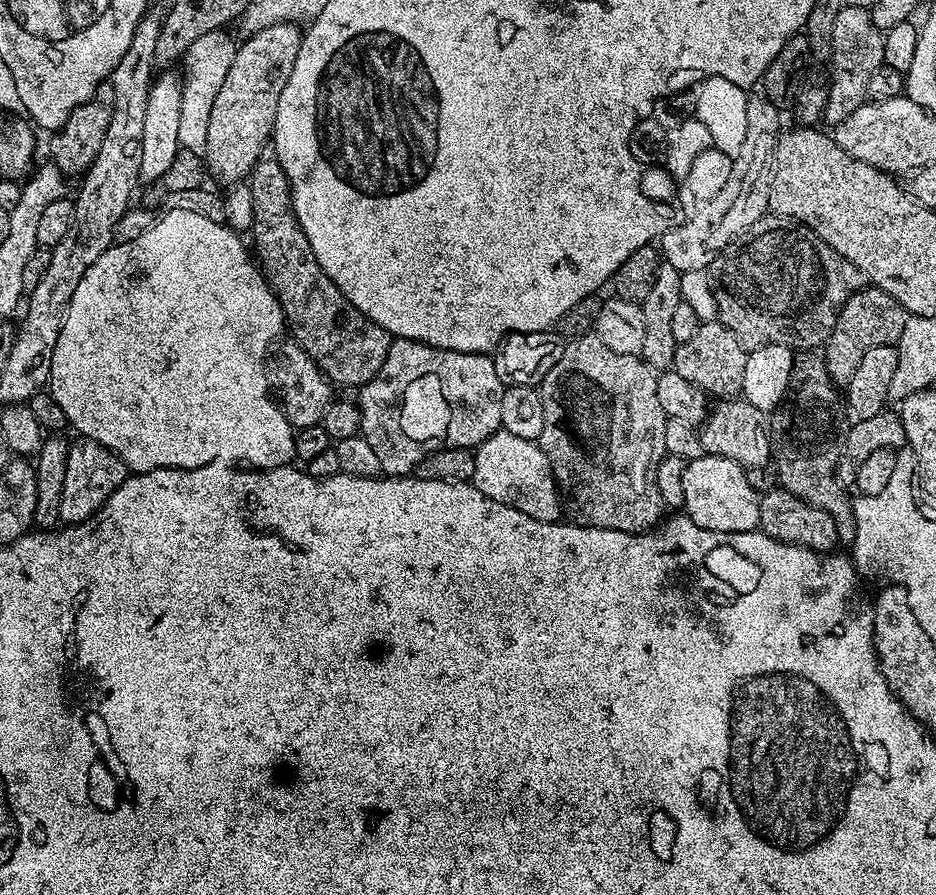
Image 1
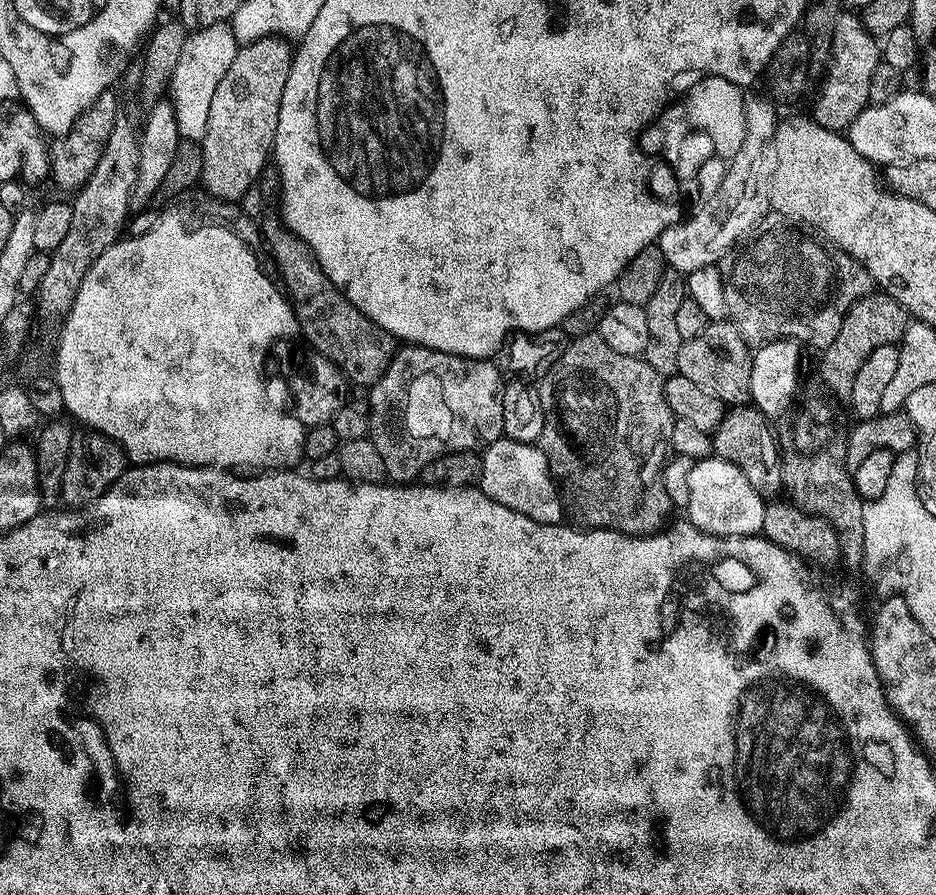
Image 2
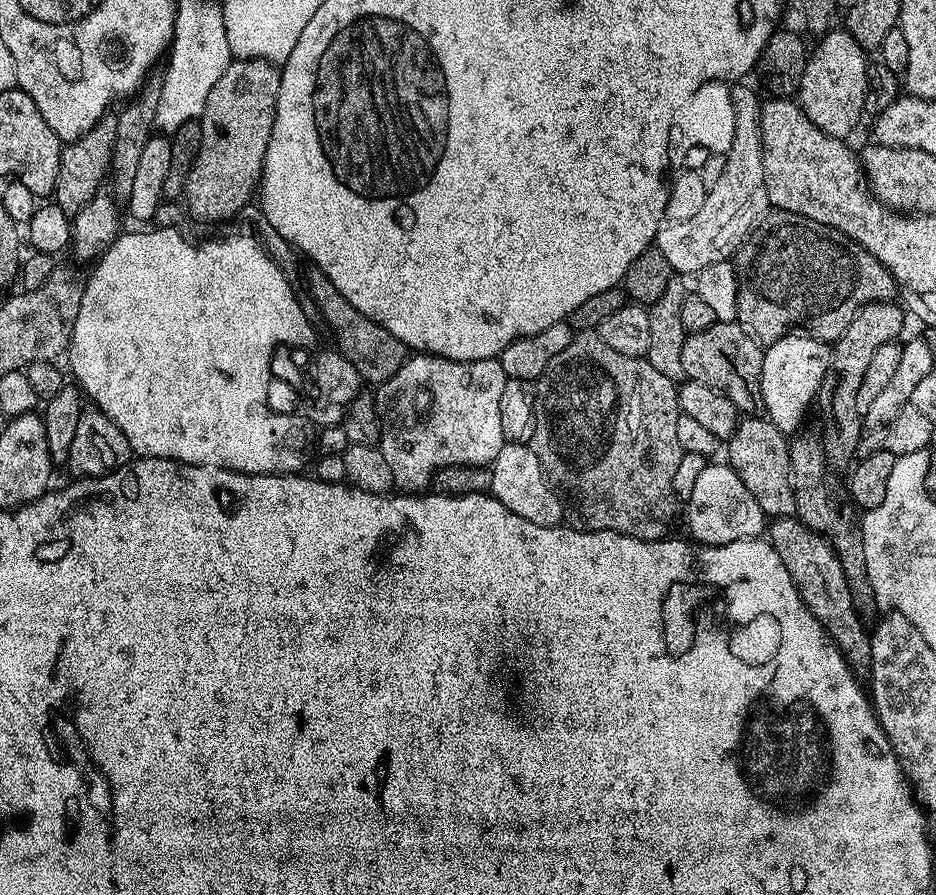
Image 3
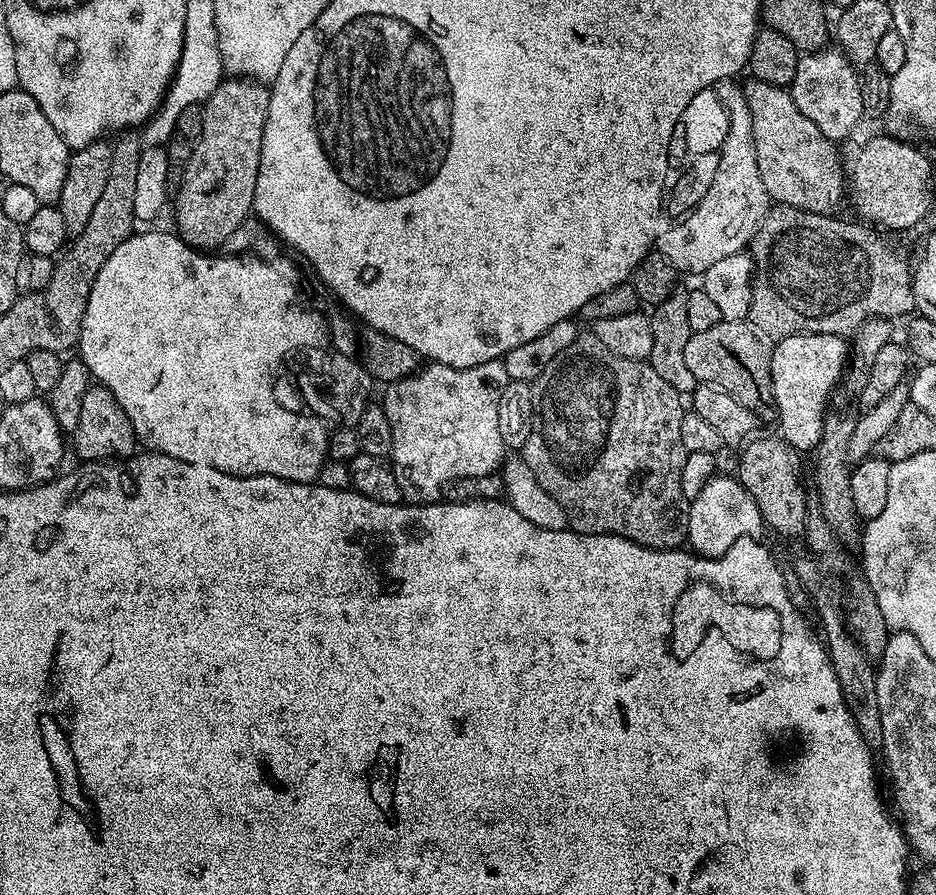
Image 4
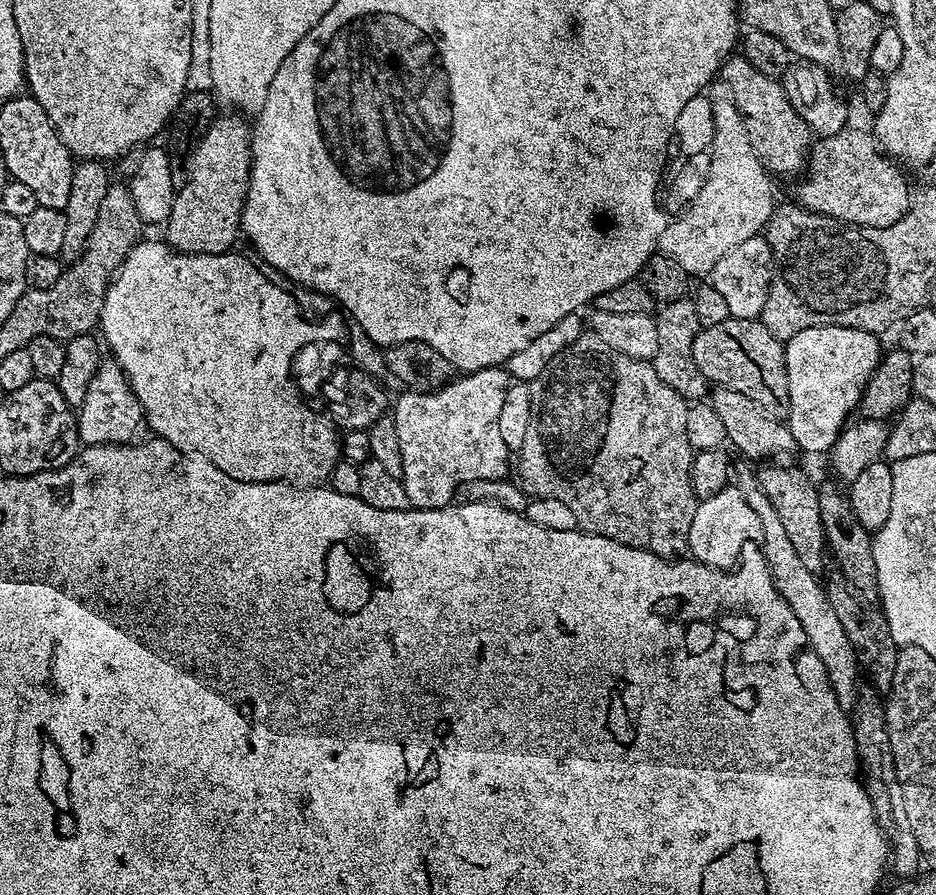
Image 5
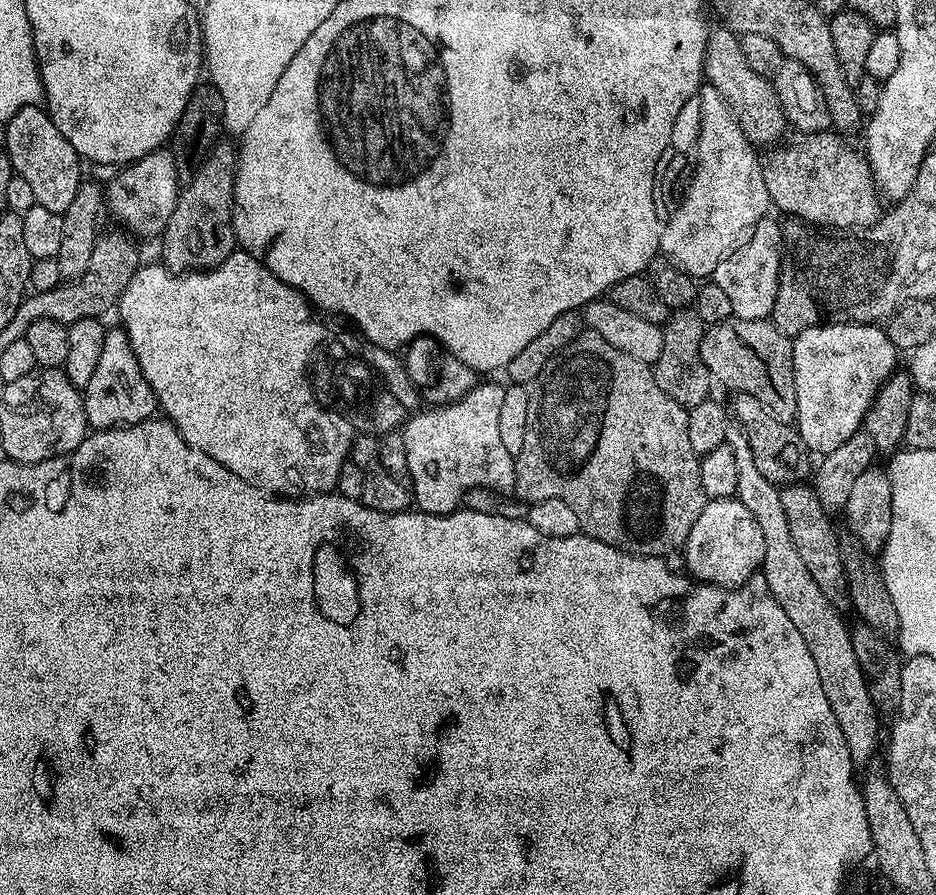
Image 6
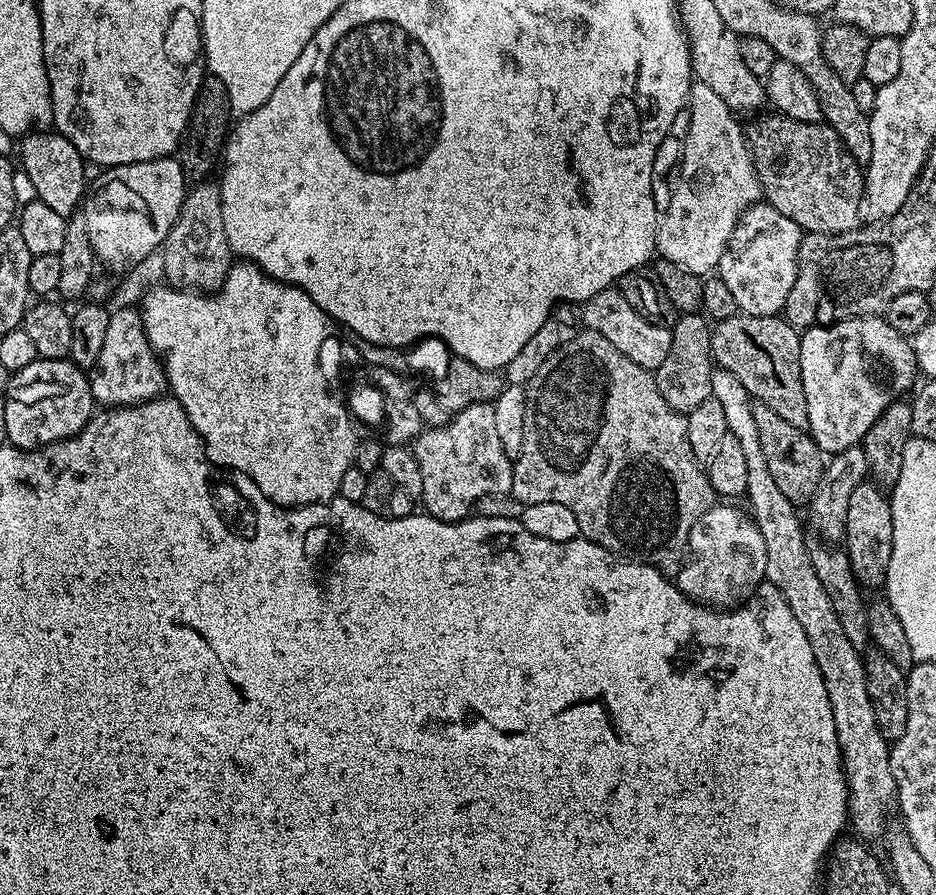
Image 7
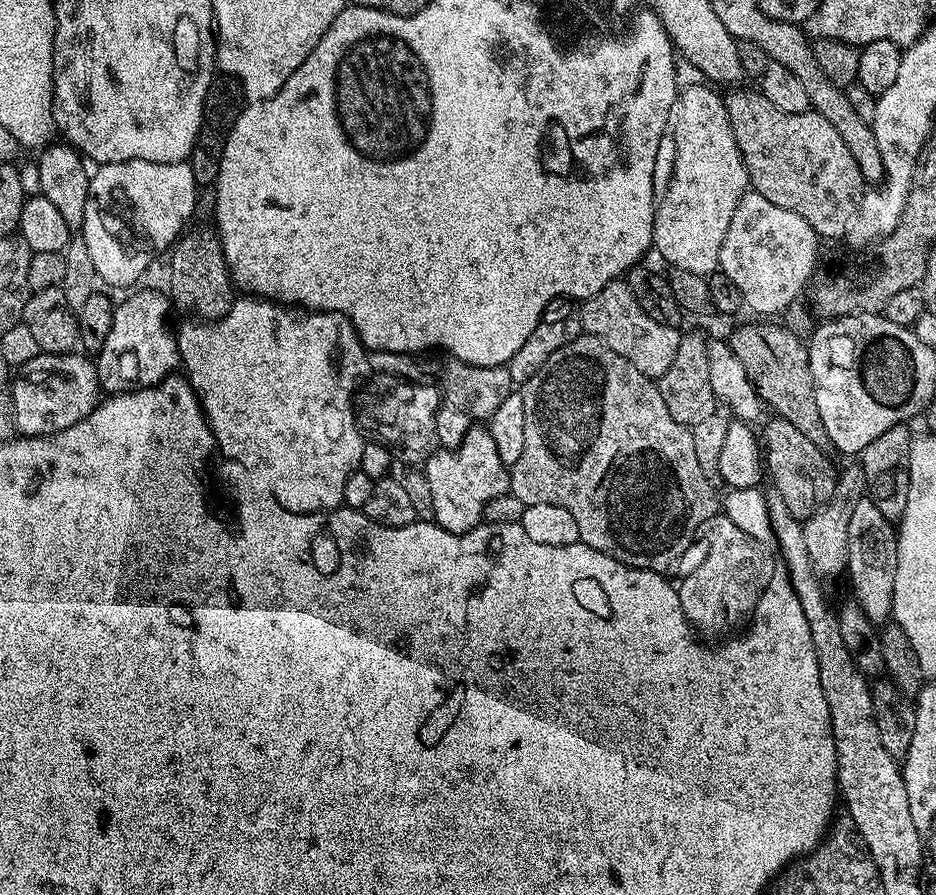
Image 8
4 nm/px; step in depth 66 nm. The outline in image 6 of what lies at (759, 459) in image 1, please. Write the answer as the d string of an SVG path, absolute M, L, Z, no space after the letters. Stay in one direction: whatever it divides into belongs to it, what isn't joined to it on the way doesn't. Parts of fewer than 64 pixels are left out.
M807 483L790 484L780 488L782 506L786 506L786 522L790 525L790 538L794 538L794 547L798 549L798 555L802 557L802 563L806 570L814 577L814 582L818 582L822 594L836 608L841 610L849 607L848 582L844 573L844 550L842 540L836 537L836 532L832 529L829 513L824 511L824 507L816 497L815 487Z

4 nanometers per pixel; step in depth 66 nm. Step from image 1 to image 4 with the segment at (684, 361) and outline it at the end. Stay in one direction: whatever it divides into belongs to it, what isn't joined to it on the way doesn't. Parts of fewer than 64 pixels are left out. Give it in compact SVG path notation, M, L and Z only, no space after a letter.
M747 319L720 320L717 326L693 332L686 342L685 363L697 383L712 384L733 394L742 406L761 410L773 403L772 358L765 341L750 327Z

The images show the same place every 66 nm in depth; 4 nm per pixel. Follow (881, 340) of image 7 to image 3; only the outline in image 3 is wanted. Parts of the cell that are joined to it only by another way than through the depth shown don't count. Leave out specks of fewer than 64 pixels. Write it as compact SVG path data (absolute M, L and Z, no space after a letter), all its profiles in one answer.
M803 334L783 336L781 340L764 348L760 389L767 419L771 420L778 431L785 434L801 431L800 423L803 422L808 407L811 404L813 407L814 401L819 397L820 387L831 361L832 348L825 341Z

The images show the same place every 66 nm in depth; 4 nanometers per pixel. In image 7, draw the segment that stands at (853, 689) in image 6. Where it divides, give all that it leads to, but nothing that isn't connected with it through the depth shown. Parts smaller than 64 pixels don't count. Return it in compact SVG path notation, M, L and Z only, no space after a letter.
M713 367L712 399L717 400L726 414L726 426L734 438L738 438L738 446L742 446L742 455L746 458L746 501L753 522L762 534L762 542L766 542L766 580L779 590L782 598L786 598L786 606L794 610L794 618L798 618L802 631L810 641L810 650L814 650L814 662L818 670L822 670L822 682L826 682L826 698L830 698L830 710L834 714L834 726L838 730L838 746L840 759L844 766L844 777L848 783L848 814L851 827L856 827L865 841L872 842L875 836L883 837L886 832L884 823L888 820L888 811L893 811L896 804L896 783L890 770L889 741L878 730L878 721L874 718L874 706L870 706L868 683L864 673L864 662L861 649L854 647L850 638L846 638L842 625L838 622L838 614L834 614L834 605L826 590L822 590L822 582L818 582L818 574L814 574L814 566L810 566L808 540L800 526L800 516L796 513L793 497L782 494L774 478L770 474L770 466L766 466L766 454L762 454L762 442L758 439L758 425L754 423L752 413L754 404L750 399L746 386L724 368Z

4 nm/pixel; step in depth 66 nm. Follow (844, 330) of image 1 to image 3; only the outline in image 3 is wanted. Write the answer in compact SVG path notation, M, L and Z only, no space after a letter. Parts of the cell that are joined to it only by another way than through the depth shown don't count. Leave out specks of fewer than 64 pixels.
M879 300L867 304L846 326L843 334L834 341L832 361L824 375L820 387L818 408L824 415L822 443L829 465L833 469L851 469L860 446L860 437L865 431L862 409L858 406L858 390L862 390L862 380L866 378L866 368L870 358L874 358L881 346L893 343L904 328L906 312L899 303Z

